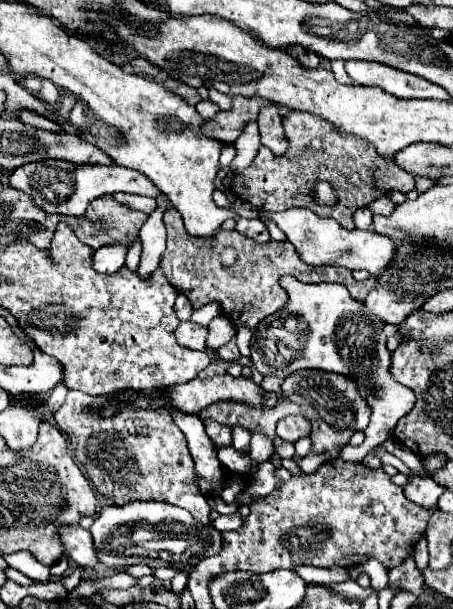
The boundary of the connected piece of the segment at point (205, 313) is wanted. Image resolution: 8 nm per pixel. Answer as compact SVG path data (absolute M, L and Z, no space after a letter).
M208 303L208 305L204 305L202 309L196 309L196 311L192 313L190 321L206 327L206 325L208 325L214 317L218 317L218 315L220 315L220 305L218 305L218 303Z

